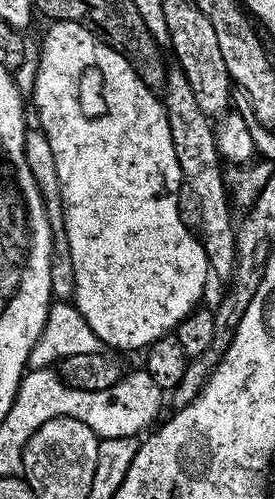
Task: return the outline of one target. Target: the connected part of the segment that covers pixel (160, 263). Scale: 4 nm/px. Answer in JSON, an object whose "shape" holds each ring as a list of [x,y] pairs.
{"shape":[[[53,21],[50,26],[41,43],[41,57],[36,58],[37,77],[33,80],[31,100],[37,108],[37,117],[41,120],[38,121],[39,127],[47,135],[47,143],[51,143],[51,155],[55,155],[55,171],[59,175],[67,243],[71,251],[71,267],[75,267],[75,287],[71,290],[71,297],[91,331],[95,331],[95,335],[101,340],[102,346],[113,351],[144,351],[160,337],[170,336],[176,330],[177,324],[202,304],[201,296],[205,293],[205,284],[211,281],[205,246],[199,240],[198,234],[193,234],[185,226],[181,209],[177,206],[177,196],[180,195],[181,189],[183,193],[183,178],[179,159],[175,159],[175,147],[171,143],[171,127],[167,123],[162,98],[154,90],[147,88],[139,79],[139,75],[135,75],[131,63],[127,63],[123,55],[119,55],[111,46],[105,44],[92,28],[81,25],[78,21]]]}

